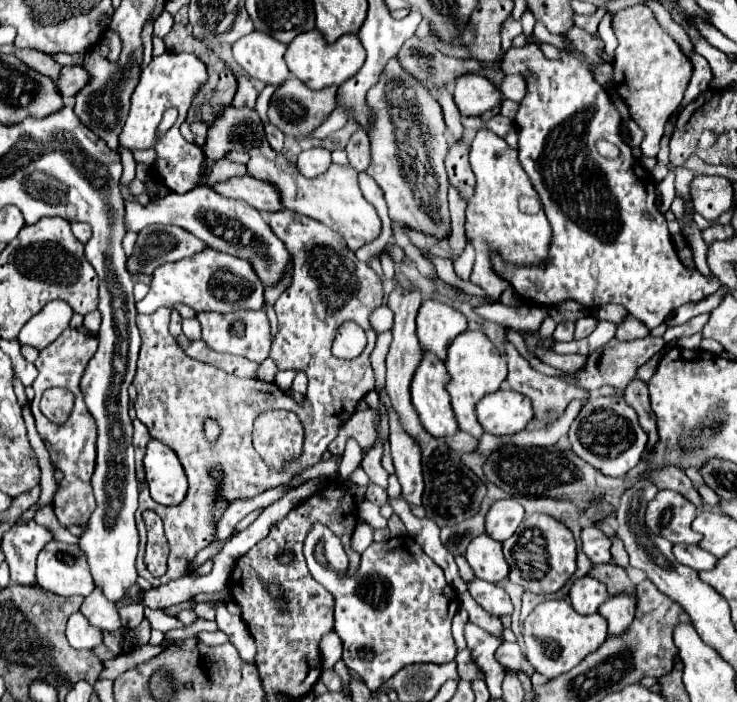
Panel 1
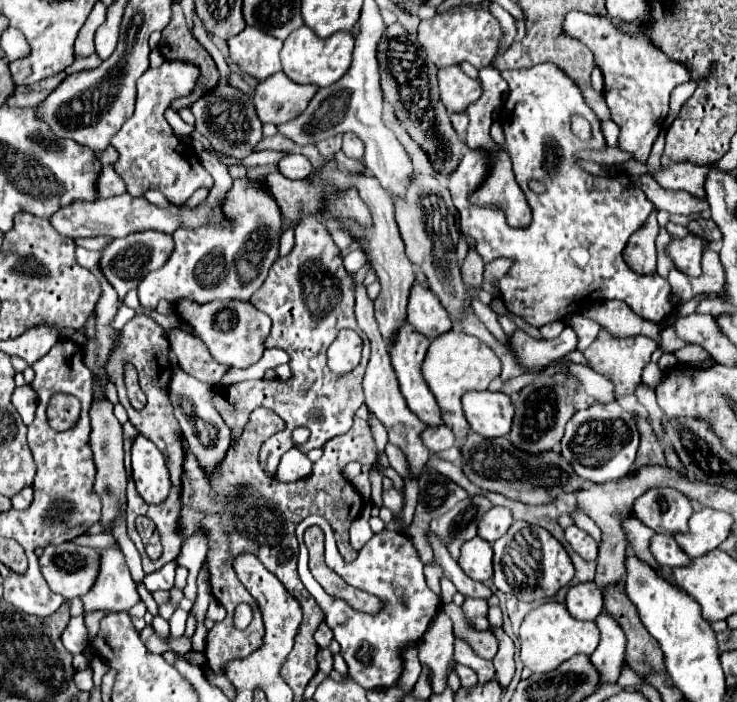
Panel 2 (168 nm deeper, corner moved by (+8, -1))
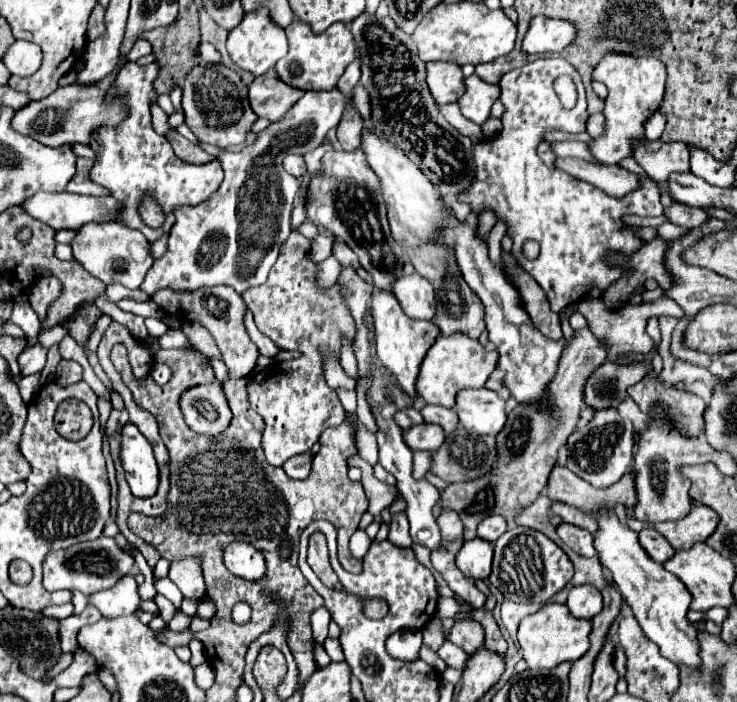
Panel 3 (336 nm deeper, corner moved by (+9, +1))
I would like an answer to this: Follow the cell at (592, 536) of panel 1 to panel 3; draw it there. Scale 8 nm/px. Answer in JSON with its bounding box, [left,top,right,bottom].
[557,523,597,557]

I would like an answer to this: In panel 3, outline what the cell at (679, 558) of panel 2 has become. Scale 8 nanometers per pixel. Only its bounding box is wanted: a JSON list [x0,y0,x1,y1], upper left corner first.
[639,527,675,563]

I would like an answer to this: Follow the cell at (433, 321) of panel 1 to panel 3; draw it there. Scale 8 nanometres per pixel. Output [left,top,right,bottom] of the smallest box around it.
[393,273,435,321]

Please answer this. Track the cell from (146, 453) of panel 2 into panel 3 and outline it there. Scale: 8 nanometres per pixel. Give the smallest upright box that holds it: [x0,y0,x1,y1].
[121,423,159,497]

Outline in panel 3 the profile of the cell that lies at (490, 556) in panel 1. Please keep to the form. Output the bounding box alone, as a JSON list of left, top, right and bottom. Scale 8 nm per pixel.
[457,537,493,579]

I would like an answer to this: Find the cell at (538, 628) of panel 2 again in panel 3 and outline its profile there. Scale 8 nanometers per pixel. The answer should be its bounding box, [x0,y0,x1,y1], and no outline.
[517,603,591,669]

